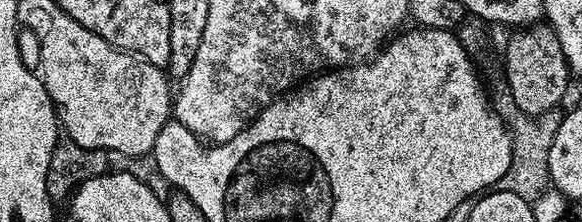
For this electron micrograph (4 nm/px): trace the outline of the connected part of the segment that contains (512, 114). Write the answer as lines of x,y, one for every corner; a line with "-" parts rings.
554,105
540,118
528,116
519,107
499,112
498,116
509,129
512,141
509,169
494,185
495,189
509,190
515,195
520,195
526,201
534,202
548,188
550,182
548,175
549,150
553,145
558,128
564,121
565,113
563,105

